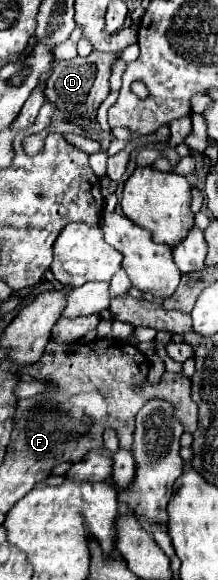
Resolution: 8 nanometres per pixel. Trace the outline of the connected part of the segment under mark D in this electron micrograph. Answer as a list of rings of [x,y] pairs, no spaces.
[[[92,51],[88,57],[76,57],[76,59],[70,59],[70,61],[58,61],[54,65],[54,71],[46,79],[44,95],[46,95],[48,101],[54,101],[58,111],[64,113],[64,121],[74,117],[76,113],[88,113],[90,119],[96,117],[98,105],[110,93],[108,77],[110,77],[110,69],[112,69],[114,57],[118,57],[118,53]]]

